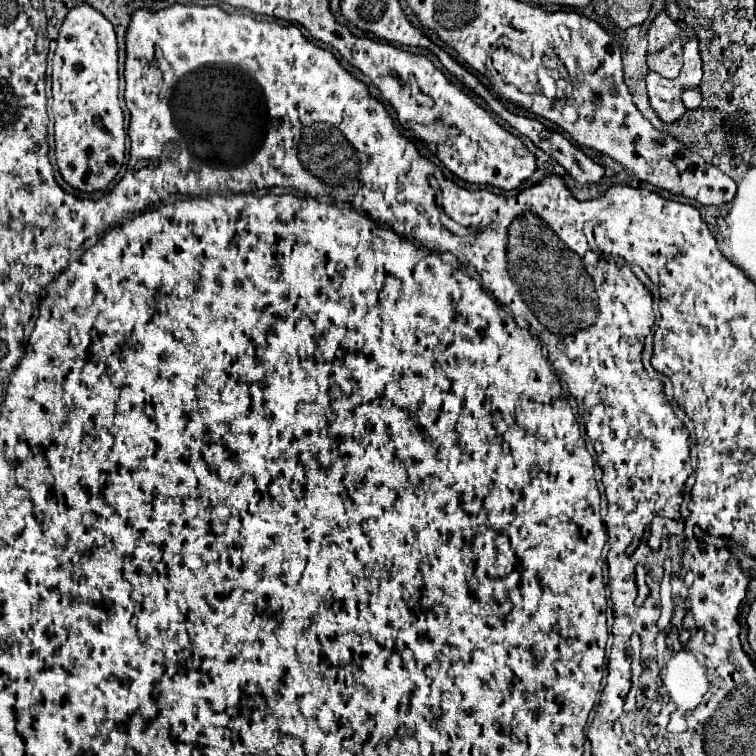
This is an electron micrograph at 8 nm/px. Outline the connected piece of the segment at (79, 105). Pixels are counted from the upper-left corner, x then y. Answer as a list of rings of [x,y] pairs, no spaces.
[[[74,7],[58,33],[58,47],[52,59],[52,113],[56,121],[56,163],[64,181],[84,193],[106,189],[118,175],[124,161],[124,115],[119,101],[117,39],[113,25],[94,7]]]

